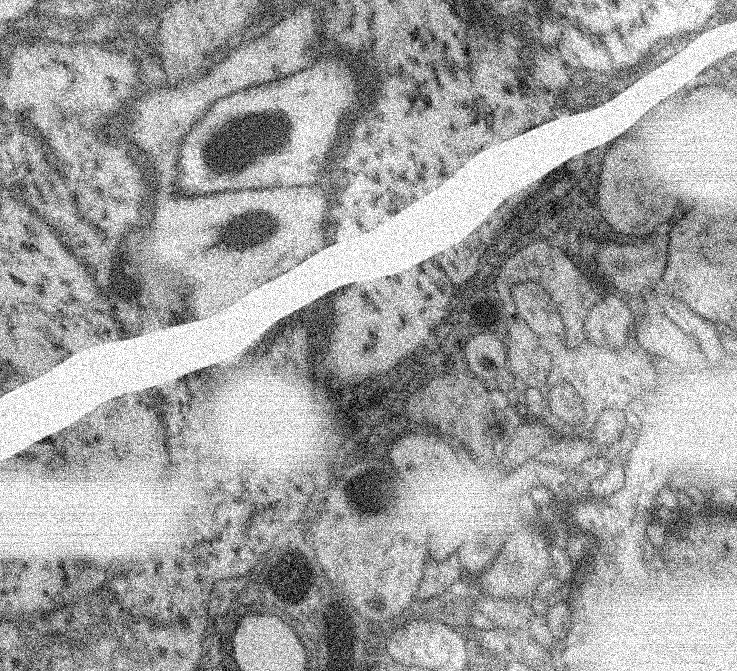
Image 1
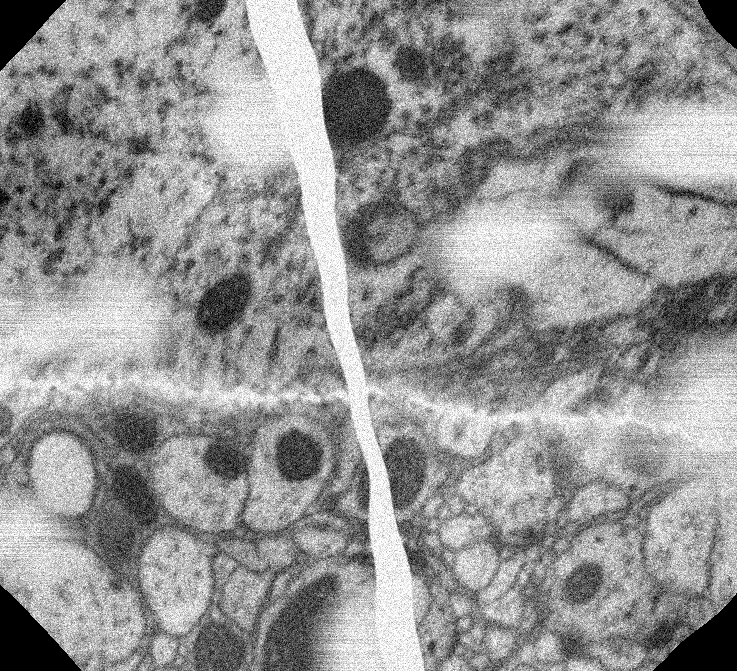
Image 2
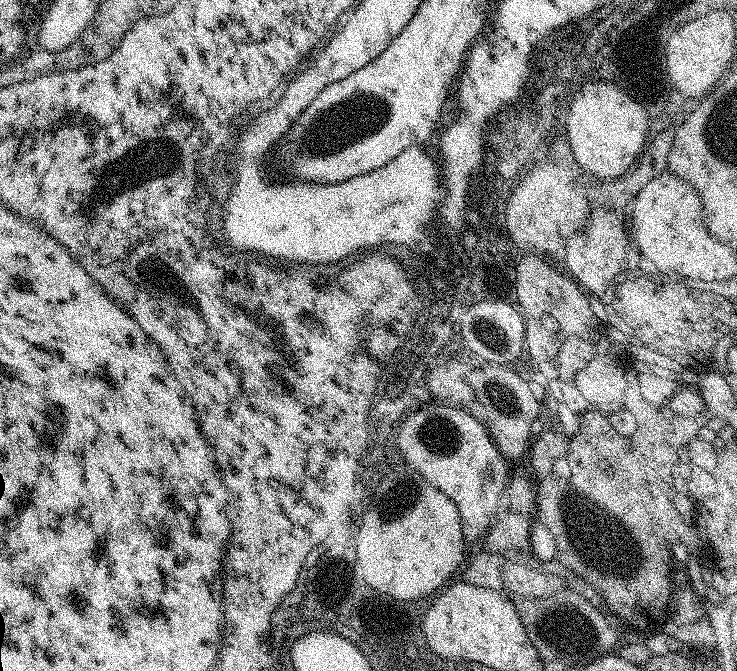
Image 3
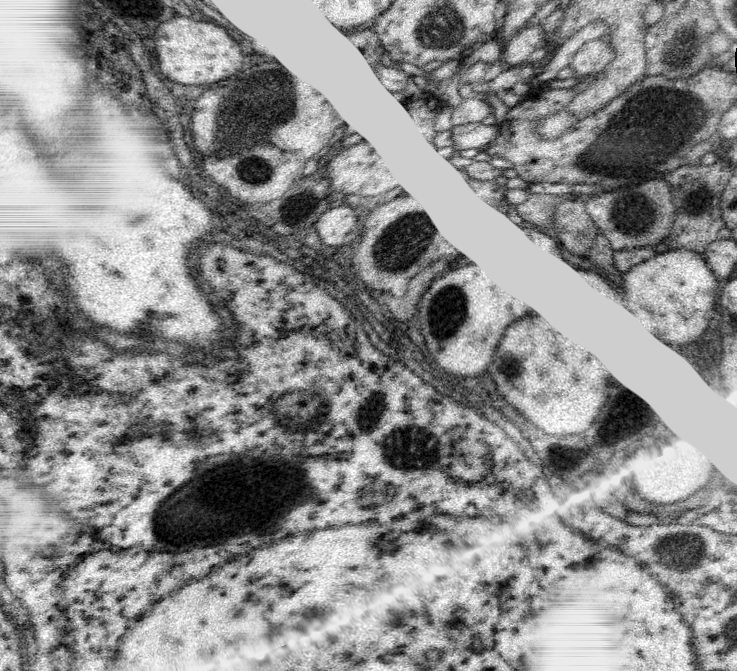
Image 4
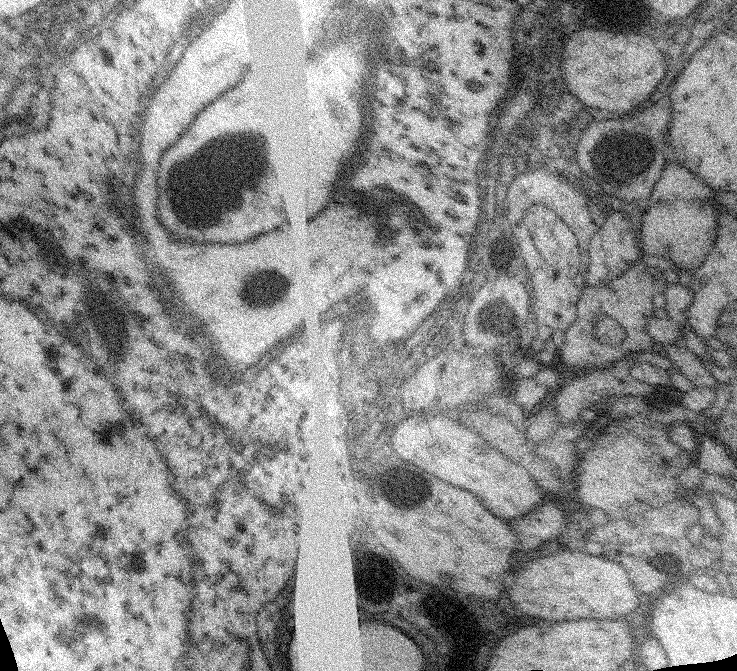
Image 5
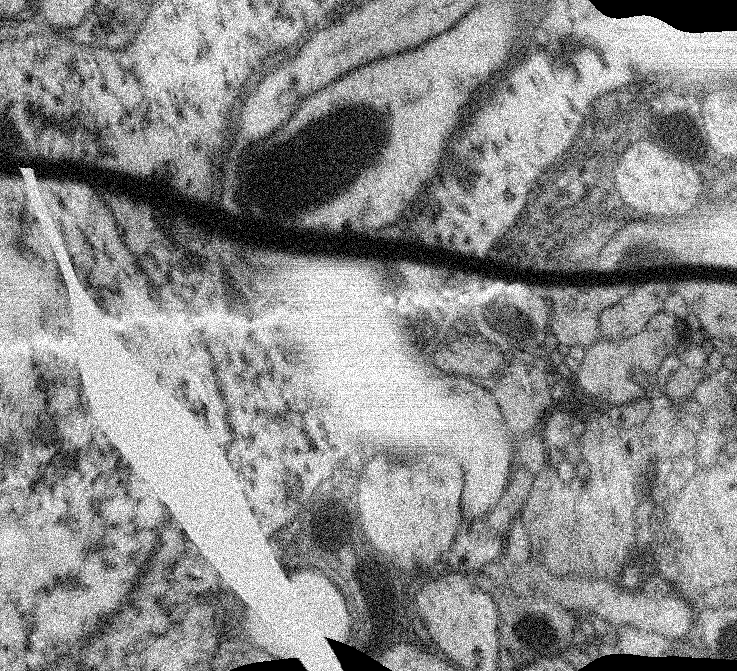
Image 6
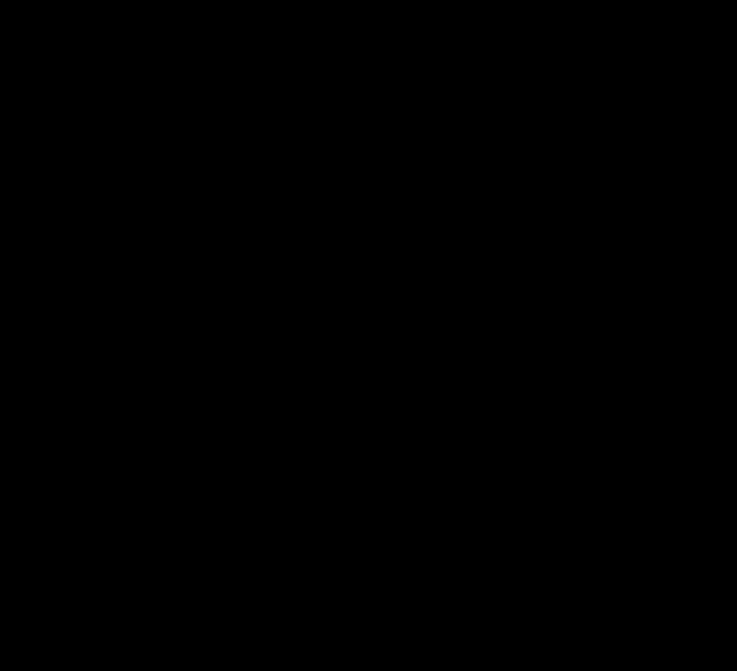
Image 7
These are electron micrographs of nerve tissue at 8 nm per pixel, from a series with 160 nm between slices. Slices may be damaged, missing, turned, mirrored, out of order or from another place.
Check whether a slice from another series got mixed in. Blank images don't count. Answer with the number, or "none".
none

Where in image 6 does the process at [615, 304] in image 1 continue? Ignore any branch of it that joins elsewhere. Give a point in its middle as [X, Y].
[623, 320]

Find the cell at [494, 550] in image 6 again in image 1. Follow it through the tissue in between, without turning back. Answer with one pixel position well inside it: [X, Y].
[437, 577]

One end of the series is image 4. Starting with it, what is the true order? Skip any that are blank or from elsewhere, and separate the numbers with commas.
4, 2, 3, 6, 5, 1

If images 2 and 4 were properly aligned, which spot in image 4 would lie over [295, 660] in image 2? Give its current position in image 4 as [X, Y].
[635, 138]

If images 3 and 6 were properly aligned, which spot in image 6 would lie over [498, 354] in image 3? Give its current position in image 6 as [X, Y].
[521, 335]

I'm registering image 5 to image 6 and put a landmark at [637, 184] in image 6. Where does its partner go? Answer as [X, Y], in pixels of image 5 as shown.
[589, 75]

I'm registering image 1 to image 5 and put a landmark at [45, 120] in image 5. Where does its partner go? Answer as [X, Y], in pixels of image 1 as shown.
[123, 31]

